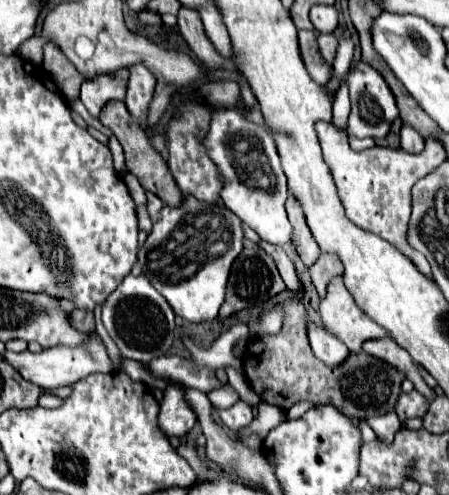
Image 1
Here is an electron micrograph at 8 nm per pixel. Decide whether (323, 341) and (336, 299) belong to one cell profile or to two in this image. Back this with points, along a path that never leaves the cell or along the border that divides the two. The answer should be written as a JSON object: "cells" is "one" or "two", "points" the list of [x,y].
{"cells":"two","points":[[322,325],[335,338],[338,338],[343,344],[345,344],[345,346],[350,350],[351,354]]}

